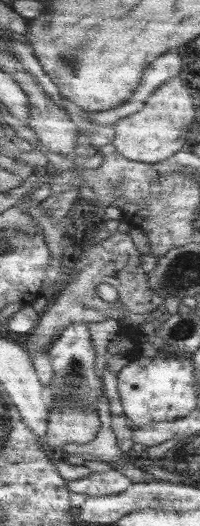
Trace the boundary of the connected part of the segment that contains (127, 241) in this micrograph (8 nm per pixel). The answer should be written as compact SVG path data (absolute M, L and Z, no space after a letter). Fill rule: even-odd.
M115 234L109 236L107 240L99 244L85 244L85 254L79 262L71 264L73 274L71 282L67 282L67 288L55 296L55 302L47 314L43 314L37 330L31 334L31 338L23 344L29 354L39 352L39 354L49 354L53 344L59 340L59 336L73 324L73 322L107 322L107 320L117 320L117 316L125 310L133 316L143 316L145 312L151 312L163 304L163 296L157 294L157 290L151 288L149 274L141 268L141 258L143 254L135 246L133 238L129 234ZM101 284L111 284L119 292L119 302L109 304L103 302L99 296L99 286Z

